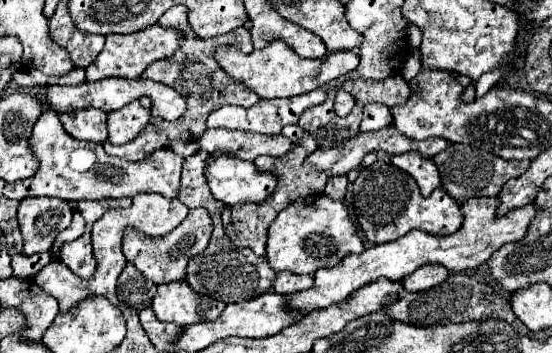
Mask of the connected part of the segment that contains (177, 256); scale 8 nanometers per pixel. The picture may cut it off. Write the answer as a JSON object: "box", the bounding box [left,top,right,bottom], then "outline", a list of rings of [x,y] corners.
{"box":[122,208,212,284],"outline":[[[194,208],[166,236],[146,236],[144,232],[138,232],[136,228],[126,228],[124,242],[122,242],[122,254],[126,256],[128,262],[132,262],[154,284],[176,282],[176,280],[184,278],[188,260],[192,256],[200,254],[208,246],[210,234],[212,234],[212,218],[210,218],[208,210],[206,208]]]}

